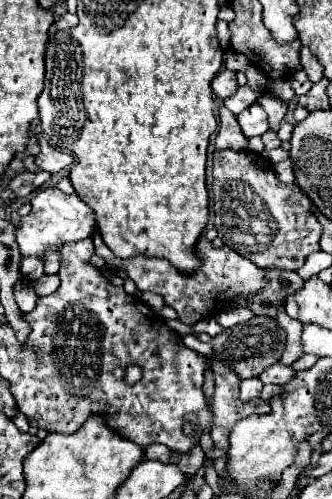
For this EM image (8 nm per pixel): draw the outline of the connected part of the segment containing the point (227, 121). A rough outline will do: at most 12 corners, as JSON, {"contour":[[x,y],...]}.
{"contour":[[219,109],[215,149],[243,151],[247,137],[235,115]]}

